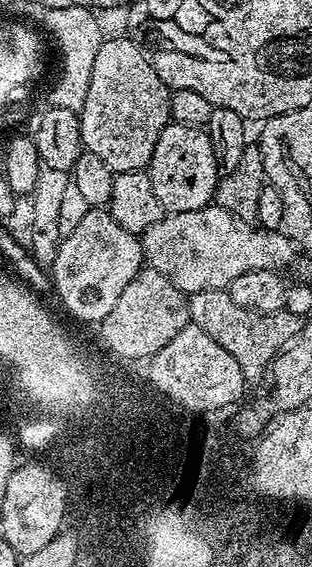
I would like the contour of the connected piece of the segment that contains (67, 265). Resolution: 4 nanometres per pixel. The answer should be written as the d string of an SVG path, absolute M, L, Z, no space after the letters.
M91 207L81 223L60 240L49 274L55 280L55 293L60 303L77 320L98 323L113 311L121 291L129 287L144 265L140 238L125 231L106 208Z

